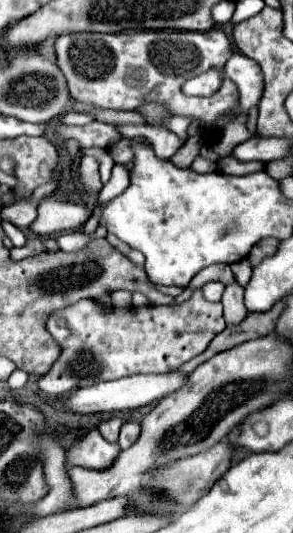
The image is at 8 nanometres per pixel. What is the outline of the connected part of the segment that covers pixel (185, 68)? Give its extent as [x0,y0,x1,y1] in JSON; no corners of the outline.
[56,27,236,123]

